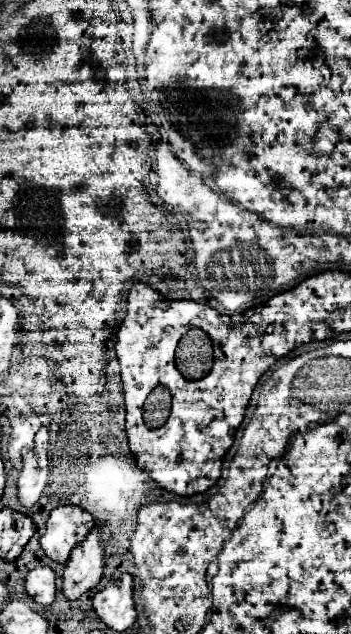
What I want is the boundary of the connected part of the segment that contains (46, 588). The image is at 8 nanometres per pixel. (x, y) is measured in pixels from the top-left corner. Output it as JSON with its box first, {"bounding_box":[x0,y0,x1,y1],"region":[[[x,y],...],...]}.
{"bounding_box":[26,567,56,605],"region":[[[36,567],[26,575],[26,593],[40,605],[50,605],[56,595],[56,575],[50,567]]]}

